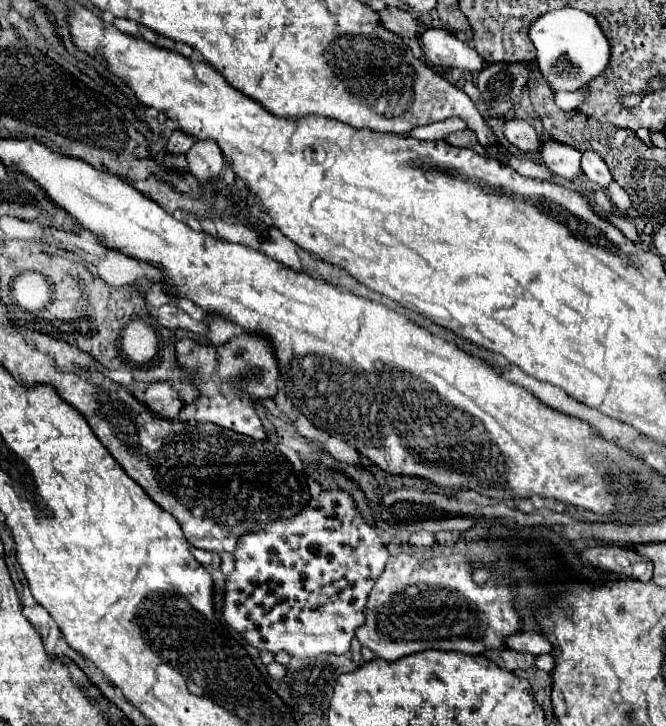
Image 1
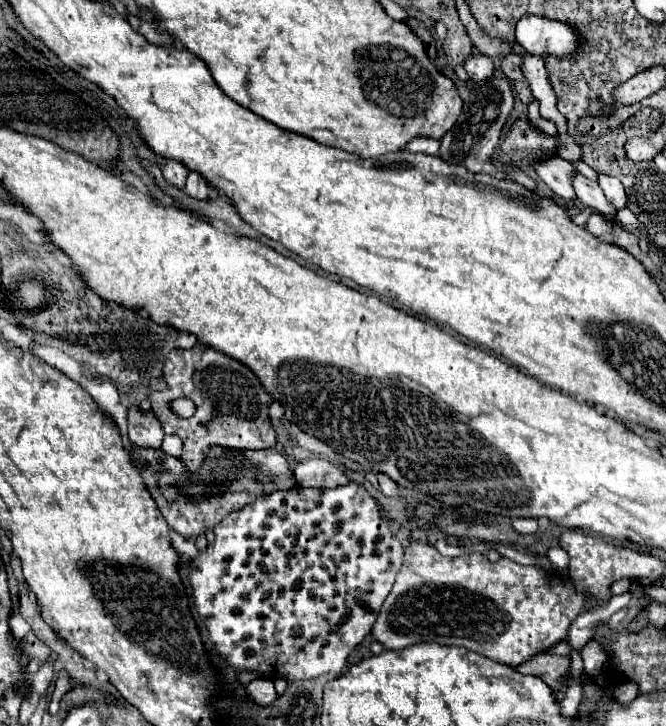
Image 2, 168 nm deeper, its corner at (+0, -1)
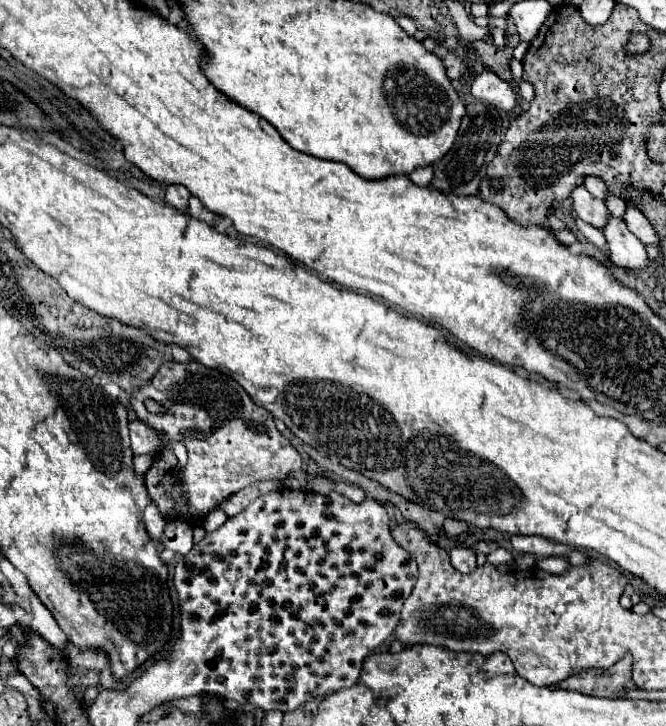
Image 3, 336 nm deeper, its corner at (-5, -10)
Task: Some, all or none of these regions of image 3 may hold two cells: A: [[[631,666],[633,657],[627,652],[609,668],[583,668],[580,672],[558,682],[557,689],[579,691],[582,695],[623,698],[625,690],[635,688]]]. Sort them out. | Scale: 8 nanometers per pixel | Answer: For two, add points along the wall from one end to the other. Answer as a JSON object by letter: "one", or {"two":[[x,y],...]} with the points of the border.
{"A":"one"}

